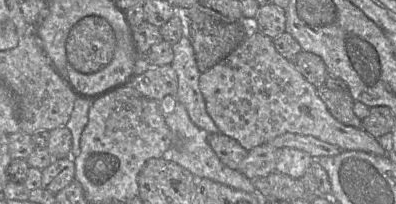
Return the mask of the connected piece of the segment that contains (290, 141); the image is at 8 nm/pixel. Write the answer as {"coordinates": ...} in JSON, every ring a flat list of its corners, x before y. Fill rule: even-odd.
{"coordinates":[[286,133,266,143,277,149,294,148,308,153,313,159,321,156,336,156,342,150,335,145,321,141,310,135]]}

